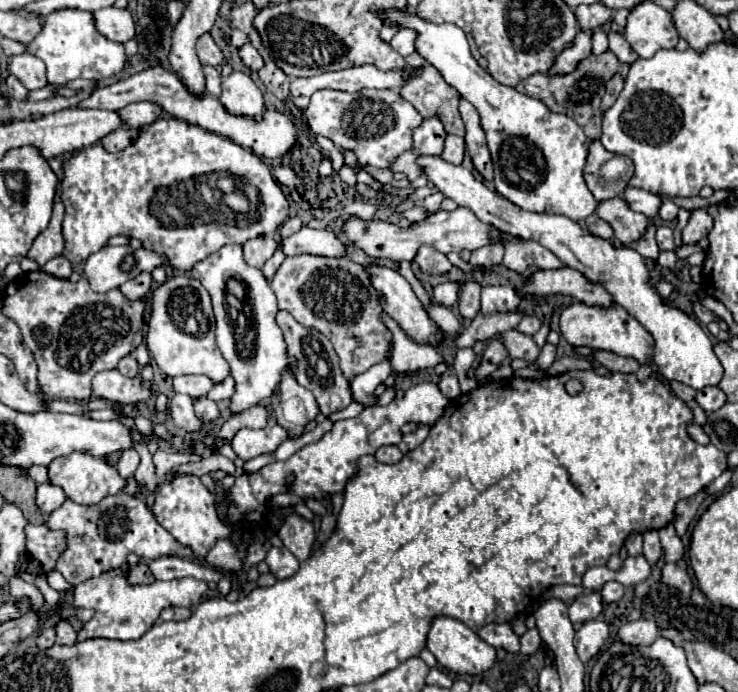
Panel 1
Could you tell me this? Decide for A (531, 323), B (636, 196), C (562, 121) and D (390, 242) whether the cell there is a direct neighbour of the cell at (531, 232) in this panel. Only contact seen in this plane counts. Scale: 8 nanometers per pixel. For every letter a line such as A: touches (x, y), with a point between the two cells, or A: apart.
A: apart
B: apart
C: touches (536, 212)
D: touches (479, 218)

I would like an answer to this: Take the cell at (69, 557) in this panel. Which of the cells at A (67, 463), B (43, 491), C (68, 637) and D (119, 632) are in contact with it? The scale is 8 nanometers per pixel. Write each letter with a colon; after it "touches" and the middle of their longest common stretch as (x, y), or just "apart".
A: touches (92, 504)
B: touches (57, 507)
C: apart
D: touches (99, 574)

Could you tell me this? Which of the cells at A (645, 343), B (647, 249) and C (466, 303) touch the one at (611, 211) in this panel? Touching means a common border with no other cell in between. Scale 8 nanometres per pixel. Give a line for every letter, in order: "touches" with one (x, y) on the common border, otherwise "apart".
A: apart
B: touches (643, 233)
C: apart

